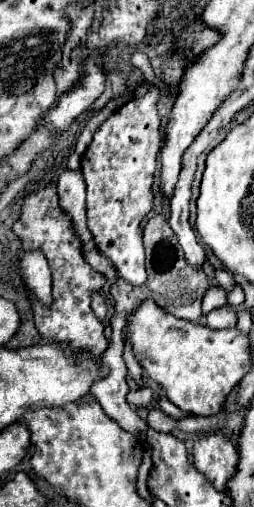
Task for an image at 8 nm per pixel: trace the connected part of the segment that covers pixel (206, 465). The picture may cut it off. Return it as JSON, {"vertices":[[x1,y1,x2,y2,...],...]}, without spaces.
{"vertices":[[214,431,208,435,200,435,194,441,194,467,206,475,206,479,220,491,226,491,226,479,236,471,238,453,232,439]]}

